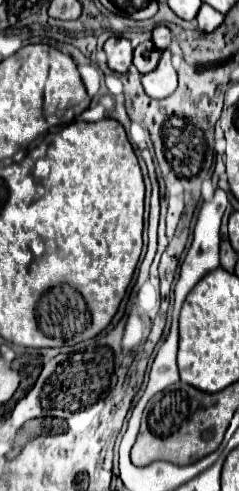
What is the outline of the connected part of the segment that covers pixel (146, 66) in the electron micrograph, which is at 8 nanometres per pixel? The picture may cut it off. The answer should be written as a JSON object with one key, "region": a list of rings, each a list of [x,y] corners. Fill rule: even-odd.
{"region":[[[140,50],[134,52],[134,66],[136,66],[142,74],[152,72],[152,70],[158,66],[158,60],[160,60],[160,50],[152,50],[152,52],[150,52],[150,58],[142,58]]]}

